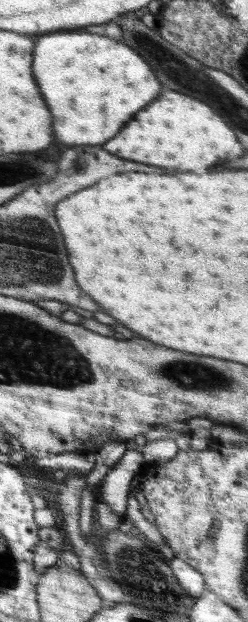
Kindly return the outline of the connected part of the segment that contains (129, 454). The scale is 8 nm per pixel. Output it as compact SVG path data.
M128 449L124 457L106 474L99 483L101 501L110 505L110 509L122 520L126 516L126 499L131 491L130 481L136 477L136 471L142 465L142 455L134 449Z

